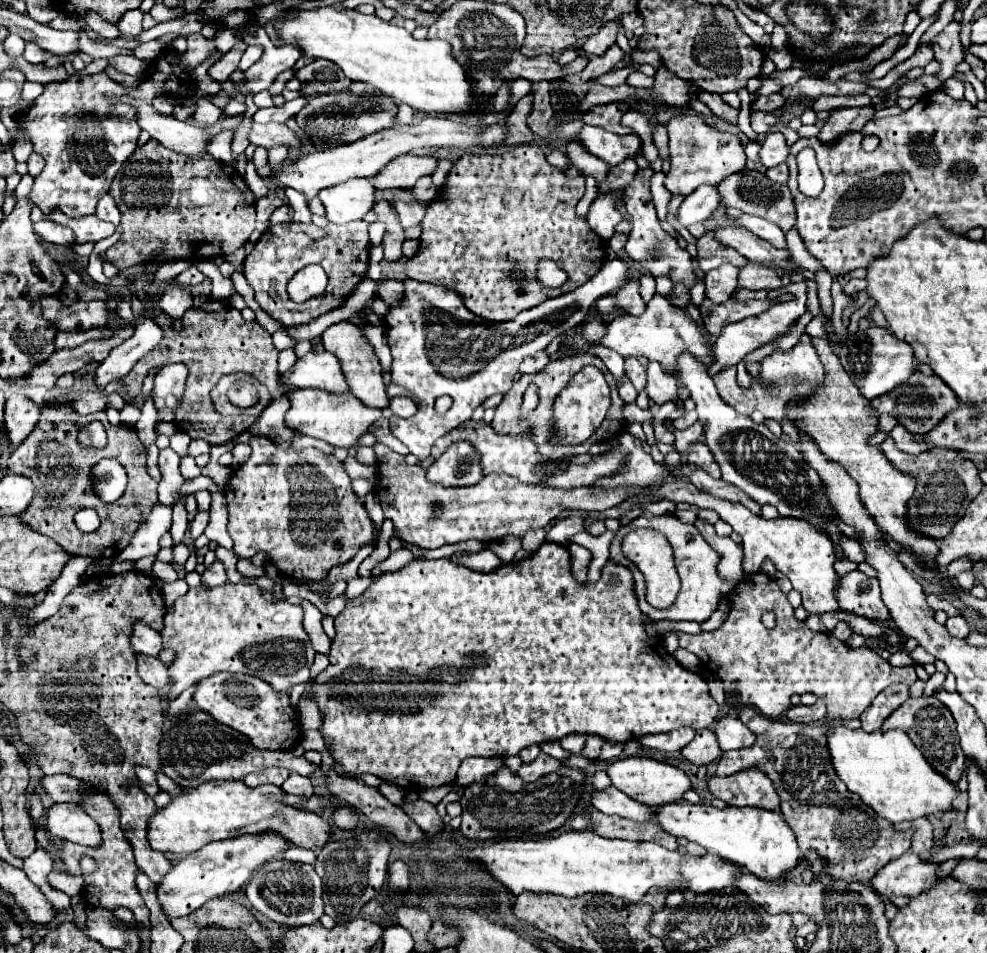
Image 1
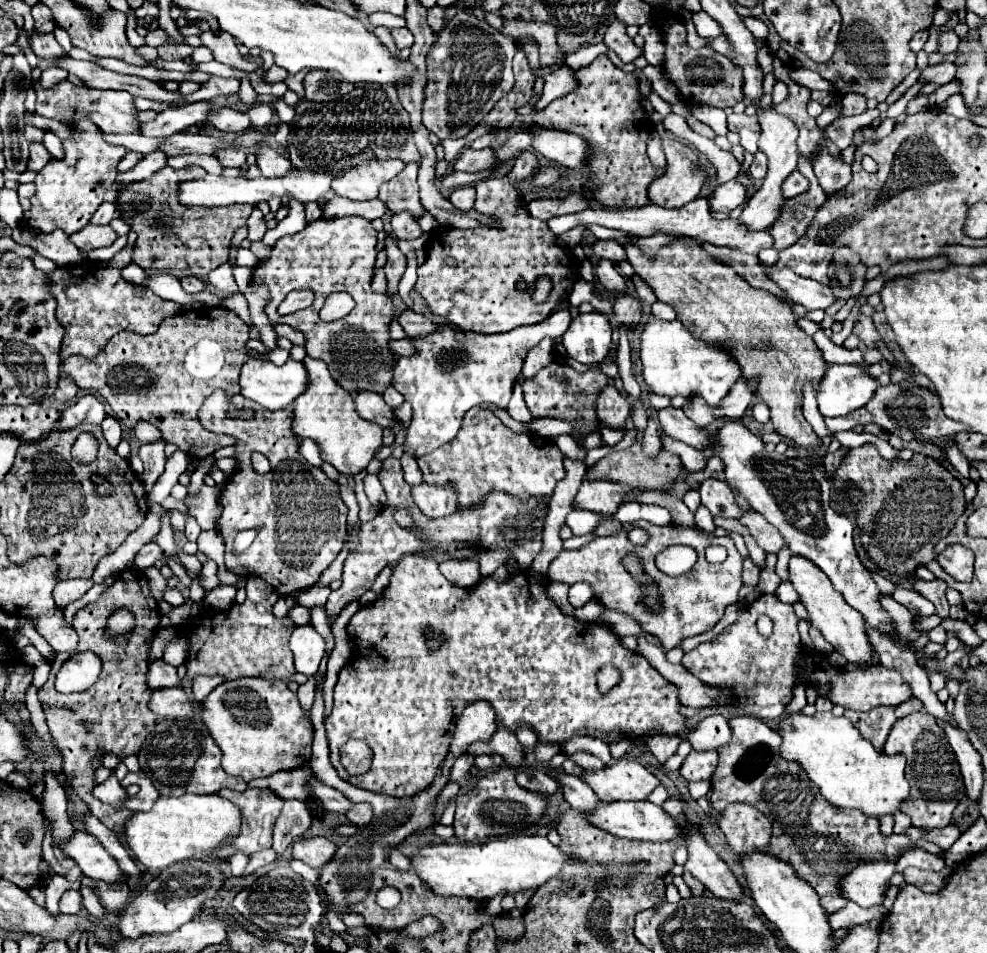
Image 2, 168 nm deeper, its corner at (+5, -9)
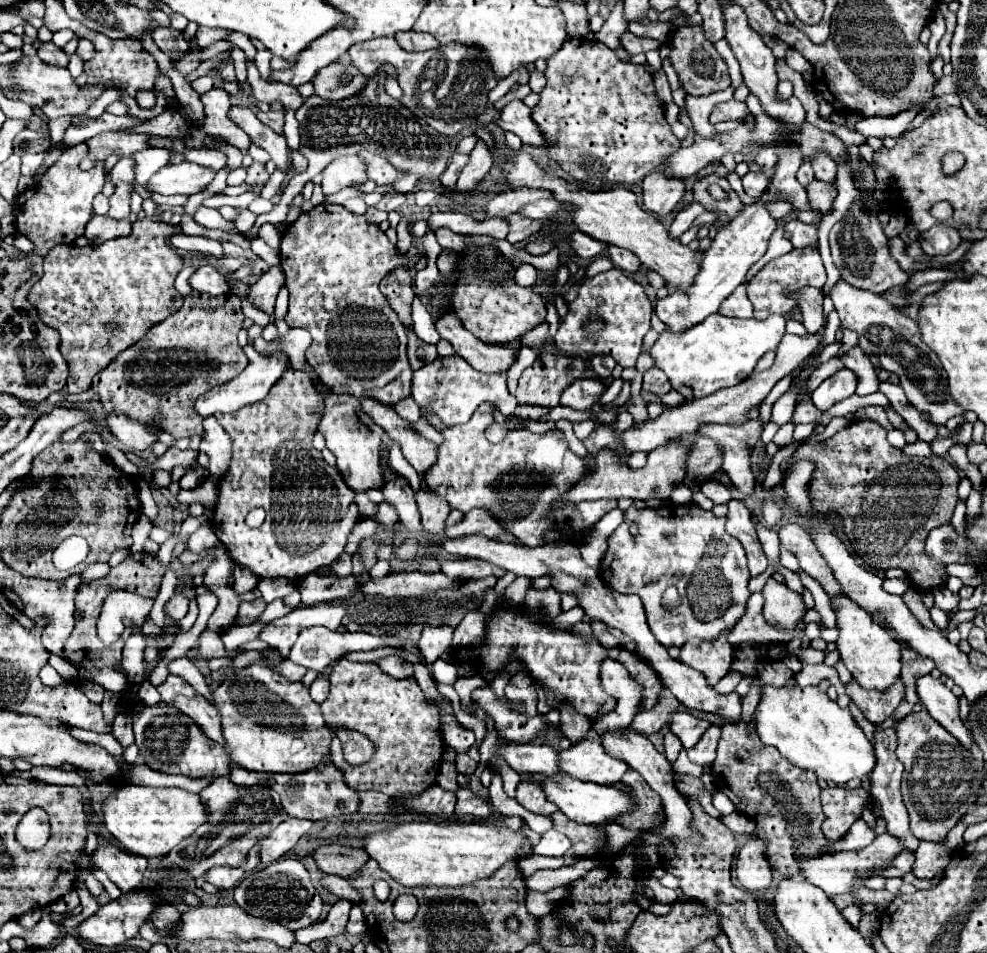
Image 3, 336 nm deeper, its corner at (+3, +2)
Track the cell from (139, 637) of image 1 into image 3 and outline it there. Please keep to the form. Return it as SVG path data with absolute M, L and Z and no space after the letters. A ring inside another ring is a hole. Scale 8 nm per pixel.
M169 675L159 687L157 687L157 691L161 693L161 699L165 701L165 703L173 703L173 699L175 699L175 695L187 695L187 697L193 697L195 695L195 689L183 679L183 677L179 677L179 675Z

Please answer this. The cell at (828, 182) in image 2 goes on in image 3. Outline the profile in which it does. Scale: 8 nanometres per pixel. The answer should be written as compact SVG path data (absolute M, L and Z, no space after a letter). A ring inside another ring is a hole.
M813 179L807 185L807 193L809 193L809 205L821 213L827 213L831 209L833 199L837 197L837 187L835 187L835 183L825 183L825 181Z

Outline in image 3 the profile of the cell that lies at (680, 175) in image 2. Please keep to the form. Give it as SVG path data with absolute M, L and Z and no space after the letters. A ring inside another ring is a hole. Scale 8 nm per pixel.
M661 171L649 173L643 181L643 207L657 215L667 215L685 195L685 181L665 177Z

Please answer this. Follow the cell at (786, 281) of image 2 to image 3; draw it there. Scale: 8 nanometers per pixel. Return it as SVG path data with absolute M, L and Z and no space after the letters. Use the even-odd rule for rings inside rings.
M839 279L831 287L829 297L835 303L835 311L839 313L841 325L845 329L853 329L859 335L859 347L865 353L879 355L883 369L899 375L901 387L909 403L919 411L927 411L931 423L945 425L951 417L957 417L963 413L963 409L949 395L947 377L941 363L937 361L937 355L929 347L925 347L925 343L921 341L921 333L917 329L917 323L913 319L895 311L893 305L883 297L871 291L851 287L843 279Z

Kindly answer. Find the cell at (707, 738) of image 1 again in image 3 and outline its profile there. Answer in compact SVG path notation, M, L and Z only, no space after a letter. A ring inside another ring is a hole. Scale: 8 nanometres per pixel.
M719 725L709 727L709 729L705 731L705 735L701 737L701 741L699 741L695 747L691 747L691 749L687 751L689 761L693 761L693 763L697 763L697 765L701 765L701 767L711 765L713 759L715 759L715 749L717 749L719 733L721 733Z

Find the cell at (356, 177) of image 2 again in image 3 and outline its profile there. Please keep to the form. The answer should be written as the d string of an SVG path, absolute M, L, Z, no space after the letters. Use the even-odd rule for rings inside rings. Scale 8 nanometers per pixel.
M345 155L337 157L325 171L323 171L323 193L331 195L351 185L361 185L367 179L365 161L359 155Z

